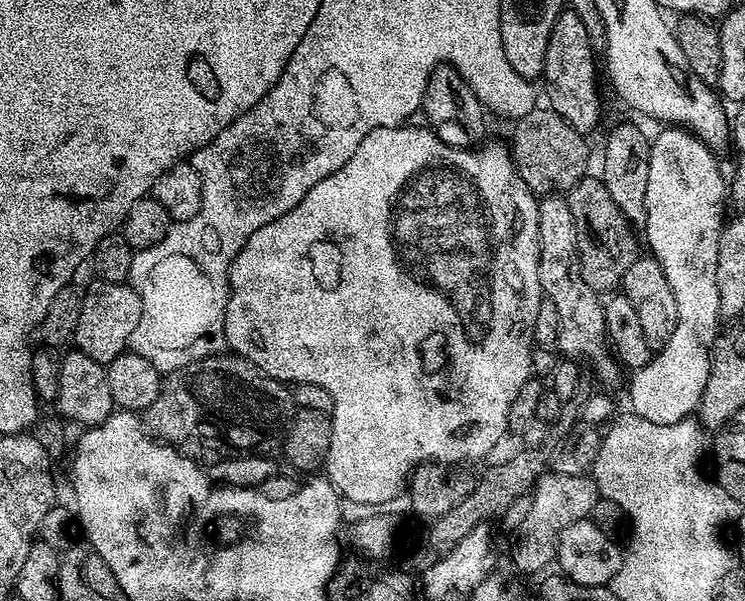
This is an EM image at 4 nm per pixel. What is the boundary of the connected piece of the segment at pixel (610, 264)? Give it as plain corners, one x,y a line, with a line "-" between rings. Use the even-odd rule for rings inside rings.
592,174
584,176
566,195
570,214
574,214
574,230
578,238
582,278
586,286
590,286
590,290
608,294
623,285
626,270
634,266
638,255
637,233
624,216
618,202
610,198
610,190
606,190
603,179
596,177
595,180
594,176

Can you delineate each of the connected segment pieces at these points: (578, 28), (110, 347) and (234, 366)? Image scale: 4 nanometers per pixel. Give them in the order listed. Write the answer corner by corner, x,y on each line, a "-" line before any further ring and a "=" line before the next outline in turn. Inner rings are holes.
570,10
560,13
550,34
550,46
544,63
542,92
548,95
547,107
553,108
574,130
588,134
600,124
600,88
596,85
597,53
590,42
590,34
578,14
=
127,283
95,285
97,288
87,289
82,302
82,314
78,314
78,326
74,344
79,351
90,354
90,358
99,364
108,365
114,362
131,345
132,335
142,318
142,302
135,288
=
217,354
167,373
158,398
142,419
148,431
164,442
209,440
232,452
228,454
264,458
283,445
297,411
291,387
285,381
267,376
241,356

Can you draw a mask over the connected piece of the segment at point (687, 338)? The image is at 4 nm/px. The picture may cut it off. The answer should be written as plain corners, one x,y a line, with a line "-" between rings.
664,126
659,129
656,140
651,141
650,178
646,181
646,222
642,229
648,235
649,251
662,270
677,303
678,321
674,334
653,355
646,366
637,369
631,376
629,407
637,416
649,419
658,425
687,419
698,407
702,391
709,377
711,349
720,332
721,299
718,293
717,264
720,253
720,233
724,230
724,196
726,200
726,176
720,173
717,153
703,144
693,132
679,126

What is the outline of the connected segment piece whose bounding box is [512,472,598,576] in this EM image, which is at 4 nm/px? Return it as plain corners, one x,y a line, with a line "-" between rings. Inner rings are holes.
547,472
540,476
530,495
533,500
531,511
527,514
527,519
523,520
518,533
520,541
512,552
512,560
516,563
517,570
528,576
542,571
548,563
551,565
555,561
558,538
562,530
566,530
566,526
574,526
574,522
589,519
598,499
595,480
587,475
575,476
556,472

